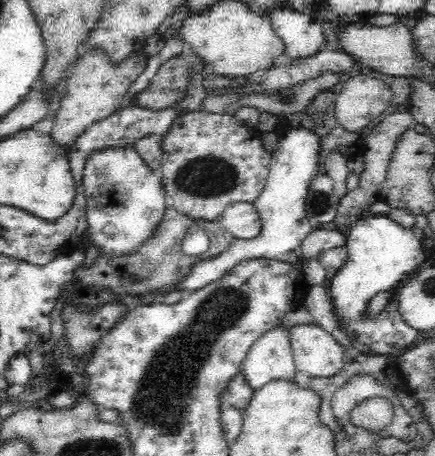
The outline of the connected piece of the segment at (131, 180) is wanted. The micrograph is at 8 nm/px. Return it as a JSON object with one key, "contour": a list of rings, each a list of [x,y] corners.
{"contour":[[[132,143],[92,149],[86,157],[82,178],[86,197],[87,225],[98,256],[131,253],[146,240],[164,214],[165,193],[160,175],[148,167]]]}

